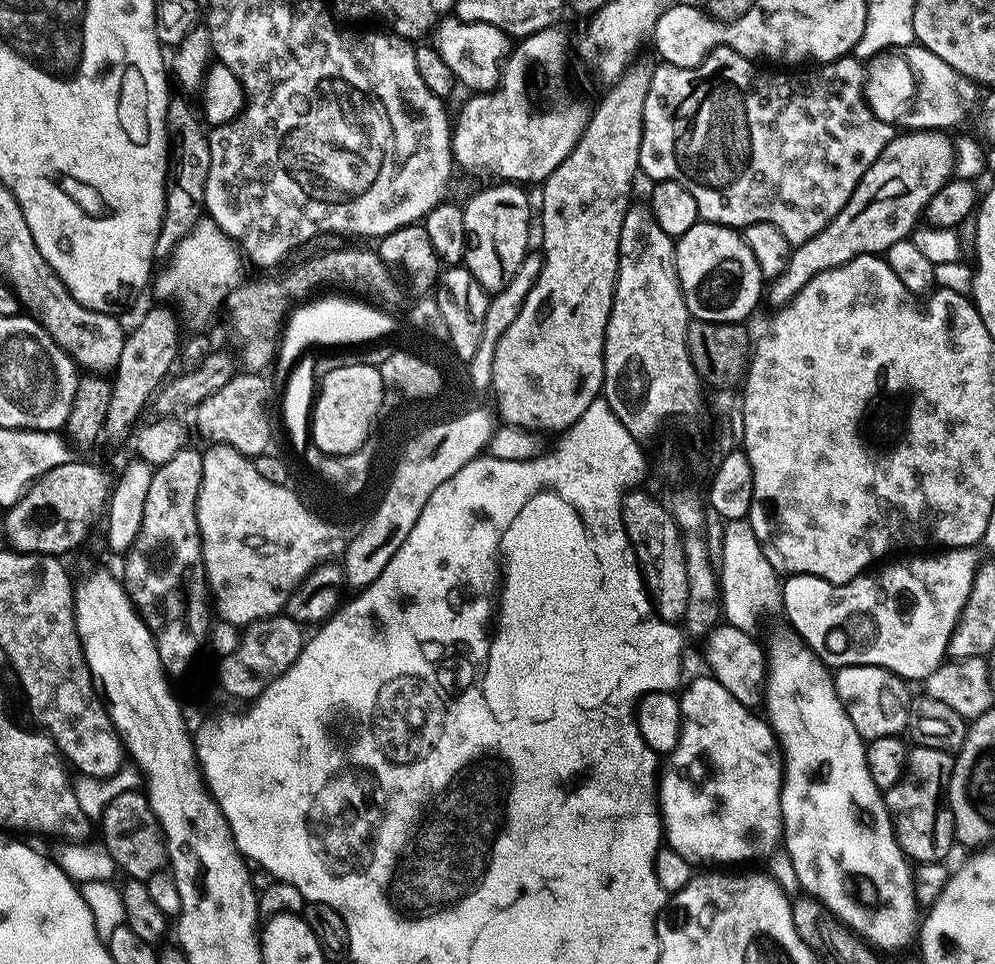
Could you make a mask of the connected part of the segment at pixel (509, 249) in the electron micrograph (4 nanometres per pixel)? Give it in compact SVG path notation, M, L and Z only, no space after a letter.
M496 182L493 188L470 197L463 205L466 222L468 249L463 266L468 268L472 279L480 284L483 291L495 294L507 289L507 284L517 274L528 247L528 223L533 223L534 212L528 209L528 196L525 189L516 182Z

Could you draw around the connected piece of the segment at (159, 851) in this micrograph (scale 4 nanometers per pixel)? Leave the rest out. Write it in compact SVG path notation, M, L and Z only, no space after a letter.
M126 790L118 794L104 808L99 817L98 832L104 835L104 848L108 856L121 868L125 877L147 881L150 874L161 871L168 859L168 849L164 842L164 833L156 821L154 810L148 804L148 797L143 791Z

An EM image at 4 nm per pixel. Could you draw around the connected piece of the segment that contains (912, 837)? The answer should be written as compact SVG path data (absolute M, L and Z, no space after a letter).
M913 747L908 753L907 772L893 788L884 792L884 805L892 818L898 846L917 865L947 861L952 844L957 843L954 814L948 805L948 787L955 765L951 752Z

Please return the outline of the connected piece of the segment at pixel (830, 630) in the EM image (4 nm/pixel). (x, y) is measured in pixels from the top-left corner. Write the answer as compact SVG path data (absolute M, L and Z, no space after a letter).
M972 548L937 553L937 556L921 555L924 556L921 560L904 560L901 564L885 563L880 566L885 568L877 567L845 584L831 584L817 576L788 576L782 584L784 612L792 624L824 624L825 634L836 636L838 647L848 648L847 663L878 666L890 670L905 682L923 682L937 666L945 663L952 631L960 621L960 612L966 606L978 567Z

